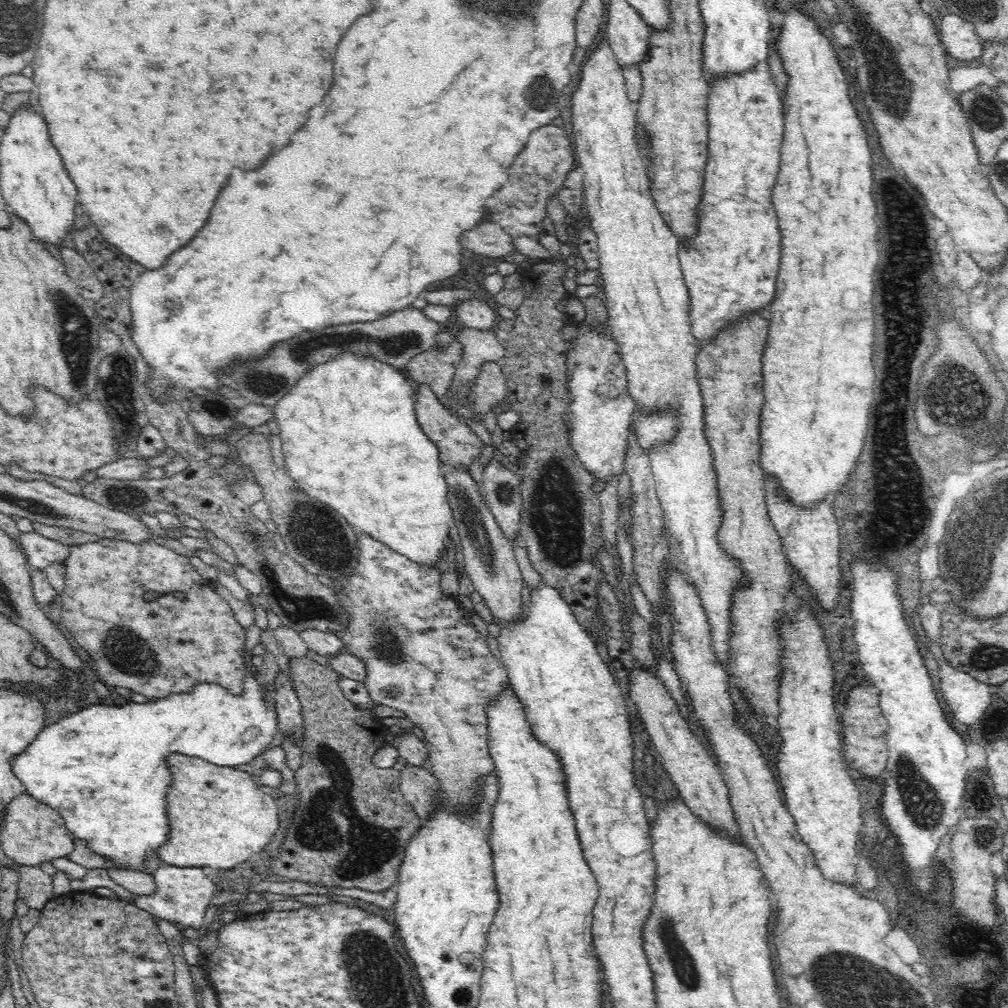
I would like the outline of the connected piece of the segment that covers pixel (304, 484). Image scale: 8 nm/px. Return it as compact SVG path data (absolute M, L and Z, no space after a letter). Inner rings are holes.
M340 352L338 356L330 358L328 362L310 366L308 372L294 386L294 390L288 396L280 398L272 409L274 419L280 429L279 434L283 440L283 457L287 478L294 479L312 498L336 508L360 532L368 532L370 536L374 536L378 540L384 540L384 544L388 544L390 548L394 548L396 552L402 553L403 556L412 558L414 562L430 564L430 562L436 562L440 558L440 552L444 548L444 540L450 534L448 525L453 523L454 518L453 508L450 506L448 499L449 486L442 473L444 470L441 468L442 461L440 460L439 449L422 430L416 416L416 394L416 386L408 378L404 369L385 363L376 356L361 356L354 352Z

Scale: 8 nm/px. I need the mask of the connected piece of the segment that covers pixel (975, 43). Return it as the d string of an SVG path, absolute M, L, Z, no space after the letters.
M948 10L940 22L940 39L954 58L964 62L975 62L984 56L984 44L972 21L959 12Z

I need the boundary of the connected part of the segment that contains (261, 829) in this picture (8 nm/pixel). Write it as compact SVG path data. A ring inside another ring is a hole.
M172 753L168 758L171 785L167 790L168 840L154 854L170 866L210 868L234 872L235 868L257 859L257 853L270 844L278 830L278 804L274 797L260 790L248 774L228 767L216 766L204 759Z

